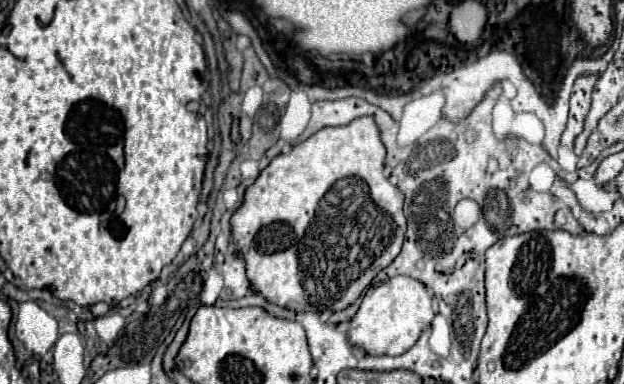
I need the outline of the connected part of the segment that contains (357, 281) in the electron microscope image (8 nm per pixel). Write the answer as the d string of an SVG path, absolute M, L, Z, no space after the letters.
M365 116L353 120L347 126L323 128L317 134L313 134L311 138L307 138L305 142L293 146L291 152L275 156L269 162L269 166L259 174L259 178L247 188L241 208L231 216L233 244L237 246L237 252L241 254L243 262L245 262L251 288L255 292L263 294L263 298L267 302L281 306L281 308L287 308L287 310L293 310L293 312L319 312L319 314L323 314L325 310L337 312L337 310L351 306L363 294L363 290L371 284L375 274L381 272L385 266L389 266L389 262L393 262L393 258L401 252L401 244L403 244L403 236L405 236L405 228L407 228L407 220L403 216L403 192L387 180L387 176L383 172L383 162L385 162L385 146L381 142L377 124L373 122L373 118L365 118Z

